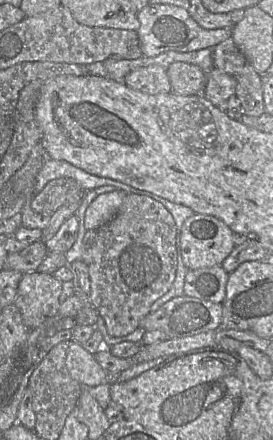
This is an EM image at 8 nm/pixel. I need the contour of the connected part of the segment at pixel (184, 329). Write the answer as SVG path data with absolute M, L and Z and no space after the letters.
M174 297L139 322L139 328L160 330L168 338L181 338L221 328L222 303L188 297Z

